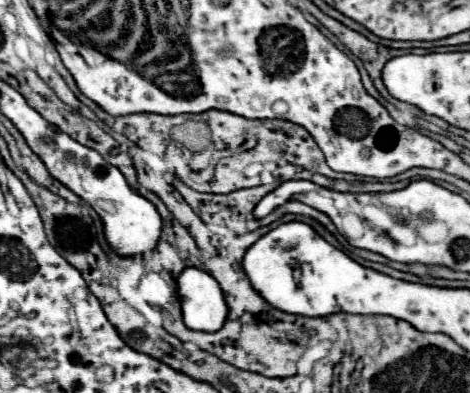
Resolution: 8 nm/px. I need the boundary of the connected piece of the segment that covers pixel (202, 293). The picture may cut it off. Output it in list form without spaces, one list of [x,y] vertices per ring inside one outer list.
[[[187,267],[177,279],[183,321],[195,331],[219,331],[229,307],[219,283],[197,267]]]

